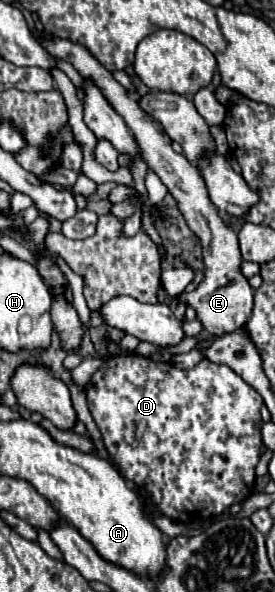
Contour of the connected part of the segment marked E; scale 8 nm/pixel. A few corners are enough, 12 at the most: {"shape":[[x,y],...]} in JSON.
{"shape":[[40,37],[104,91],[200,237],[204,279],[176,295],[212,337],[252,315],[238,235],[160,123],[78,43]]}

